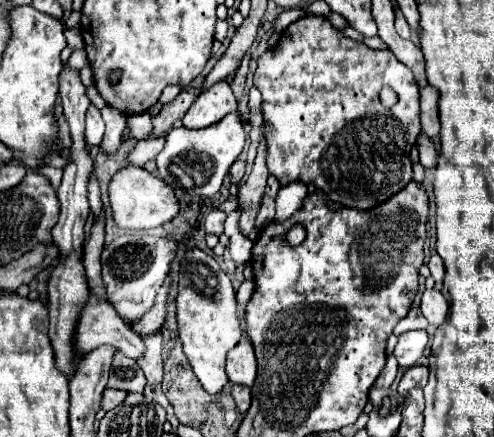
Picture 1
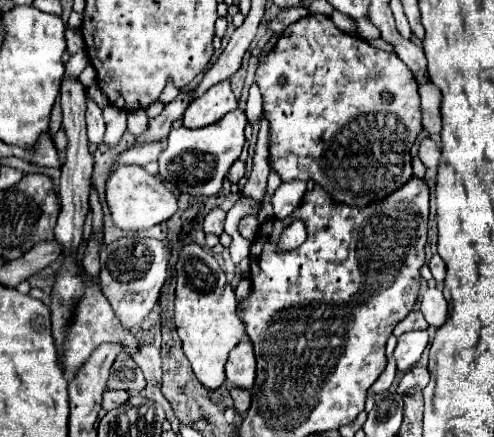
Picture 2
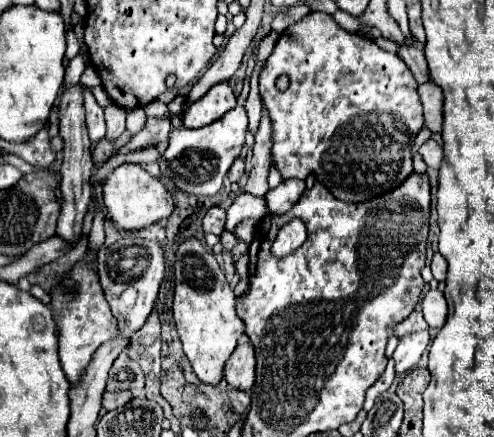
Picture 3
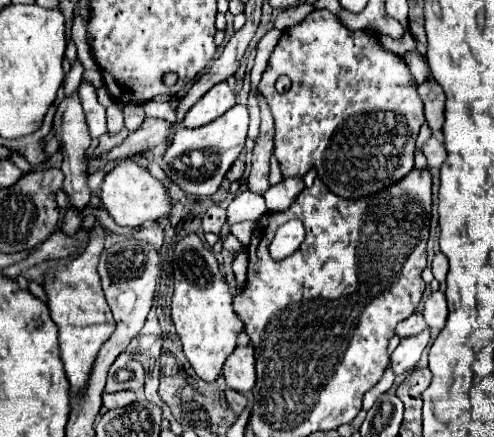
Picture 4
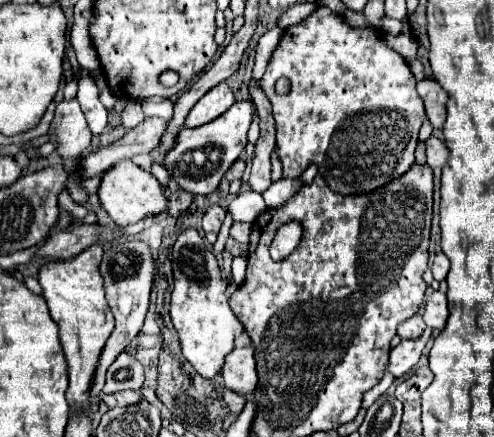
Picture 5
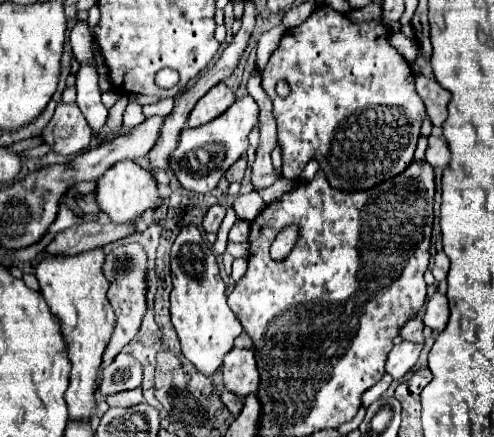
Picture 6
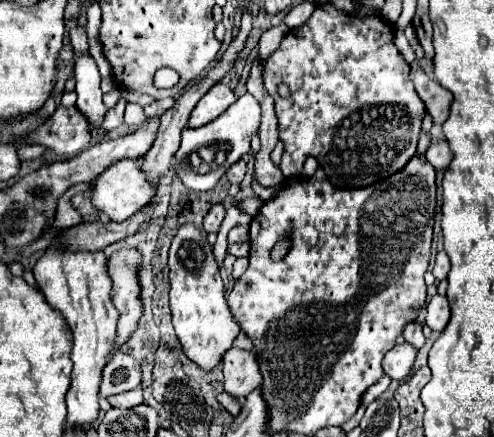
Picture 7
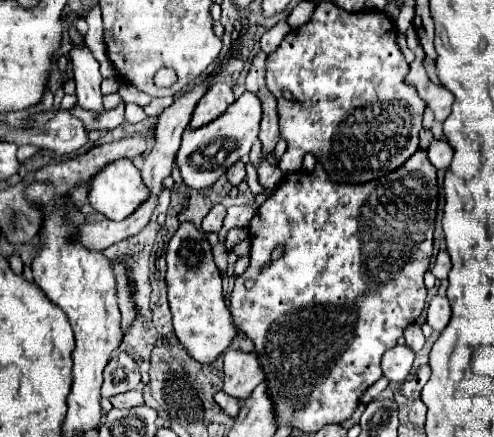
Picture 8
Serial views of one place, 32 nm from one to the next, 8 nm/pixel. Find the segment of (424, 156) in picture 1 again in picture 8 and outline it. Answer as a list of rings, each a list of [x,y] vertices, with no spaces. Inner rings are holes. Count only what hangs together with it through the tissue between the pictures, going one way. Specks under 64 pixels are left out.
[[[432,140],[432,144],[428,146],[428,158],[438,170],[446,170],[452,162],[452,156],[454,150],[448,144],[448,140]]]

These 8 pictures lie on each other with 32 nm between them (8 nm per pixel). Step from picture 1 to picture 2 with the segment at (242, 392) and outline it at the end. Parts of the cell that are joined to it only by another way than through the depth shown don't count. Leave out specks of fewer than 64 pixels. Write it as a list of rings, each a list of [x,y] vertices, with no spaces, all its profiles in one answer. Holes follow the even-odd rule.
[[[230,388],[230,396],[234,400],[234,408],[238,414],[246,414],[246,410],[250,408],[250,392],[242,390],[242,388]]]

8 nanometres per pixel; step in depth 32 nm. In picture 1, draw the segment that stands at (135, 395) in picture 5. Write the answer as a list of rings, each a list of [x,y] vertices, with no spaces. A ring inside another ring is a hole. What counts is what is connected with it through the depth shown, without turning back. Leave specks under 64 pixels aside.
[[[106,388],[104,394],[102,394],[102,410],[108,412],[108,410],[120,406],[126,396],[128,396],[128,392],[124,392],[124,390],[110,390],[110,388]]]

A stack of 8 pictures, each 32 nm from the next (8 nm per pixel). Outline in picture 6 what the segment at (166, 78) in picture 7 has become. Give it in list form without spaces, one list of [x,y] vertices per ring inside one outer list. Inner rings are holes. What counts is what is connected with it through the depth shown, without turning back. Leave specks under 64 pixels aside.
[[[164,68],[157,73],[155,81],[162,88],[171,88],[179,82],[179,74],[175,70]]]

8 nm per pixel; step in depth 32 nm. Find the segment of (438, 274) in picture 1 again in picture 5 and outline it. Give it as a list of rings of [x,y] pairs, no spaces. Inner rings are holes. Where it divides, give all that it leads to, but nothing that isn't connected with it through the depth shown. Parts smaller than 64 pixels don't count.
[[[438,252],[436,258],[434,258],[434,264],[432,264],[432,274],[434,274],[434,278],[436,278],[438,282],[442,282],[442,280],[446,278],[446,274],[448,274],[448,268],[450,268],[450,260],[446,258],[444,252]]]

